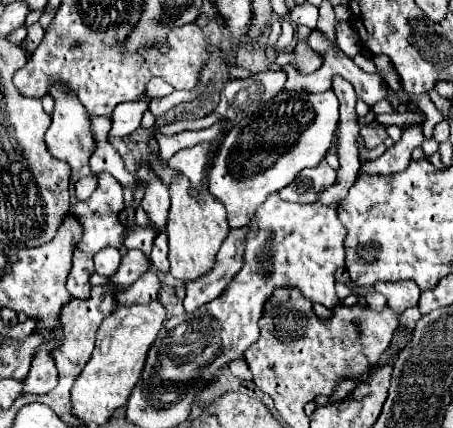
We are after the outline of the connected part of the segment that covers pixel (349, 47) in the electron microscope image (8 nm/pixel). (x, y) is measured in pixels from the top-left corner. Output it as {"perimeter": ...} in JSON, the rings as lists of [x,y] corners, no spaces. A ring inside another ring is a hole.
{"perimeter":[[[347,20],[337,22],[337,46],[351,58],[361,52],[359,36]]]}

